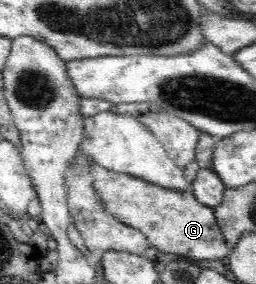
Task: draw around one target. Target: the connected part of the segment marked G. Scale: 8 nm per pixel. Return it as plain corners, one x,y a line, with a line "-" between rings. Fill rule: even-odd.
93,165
92,173
95,177
95,190
98,190
99,198
104,202
107,212
114,214
115,218
119,219
119,222
139,229
147,237
147,243
150,246
155,246
161,252
180,254
183,257
195,260
227,259
232,253
232,248
227,244
218,225
214,207
205,206
199,202
195,198
194,191
191,188
185,190
163,188
162,186
145,182
143,179
135,178
125,173
116,173
99,165

